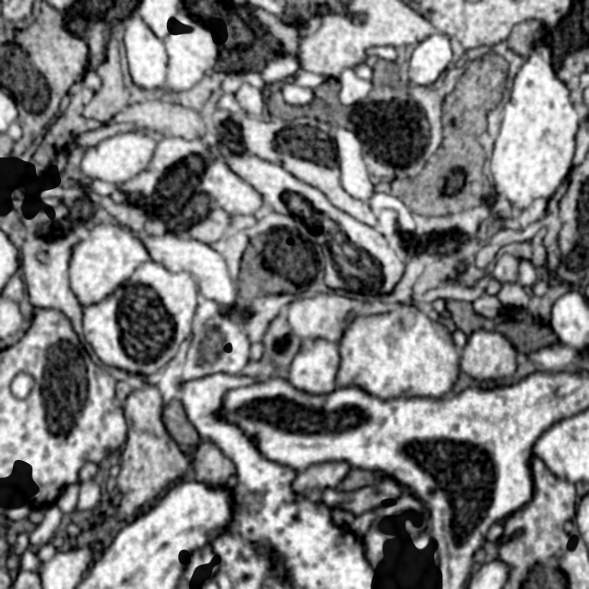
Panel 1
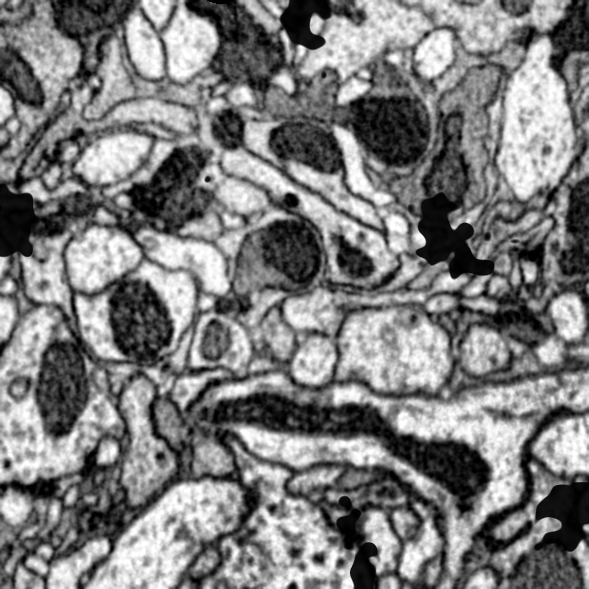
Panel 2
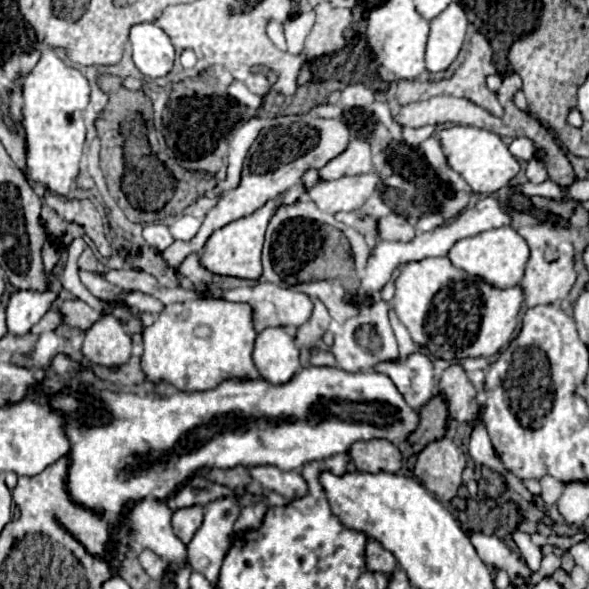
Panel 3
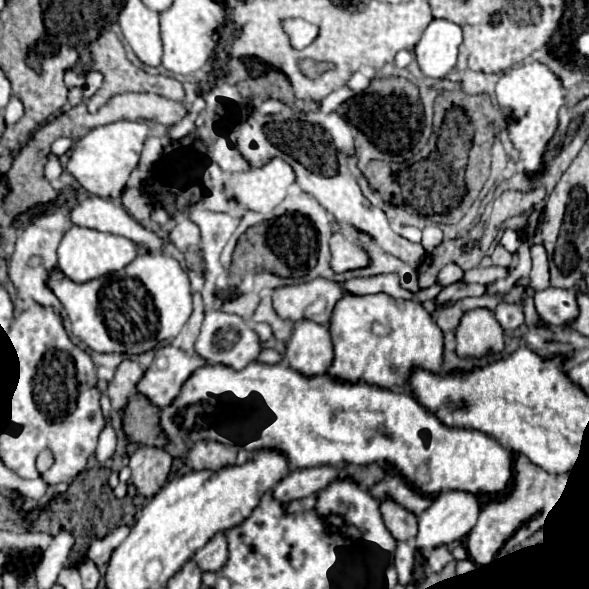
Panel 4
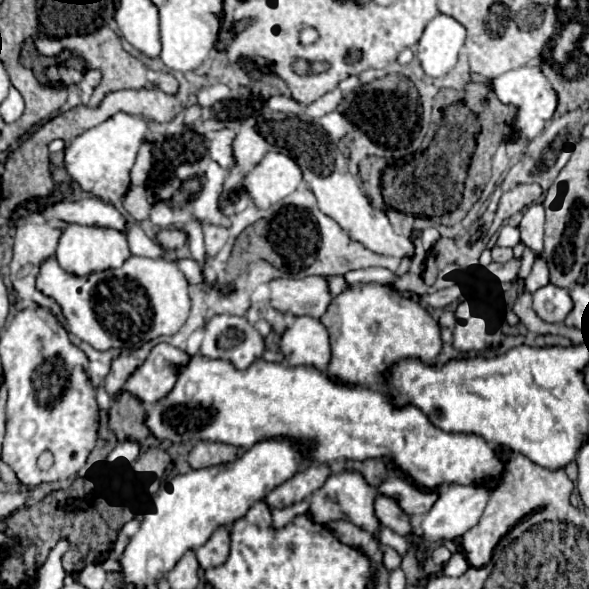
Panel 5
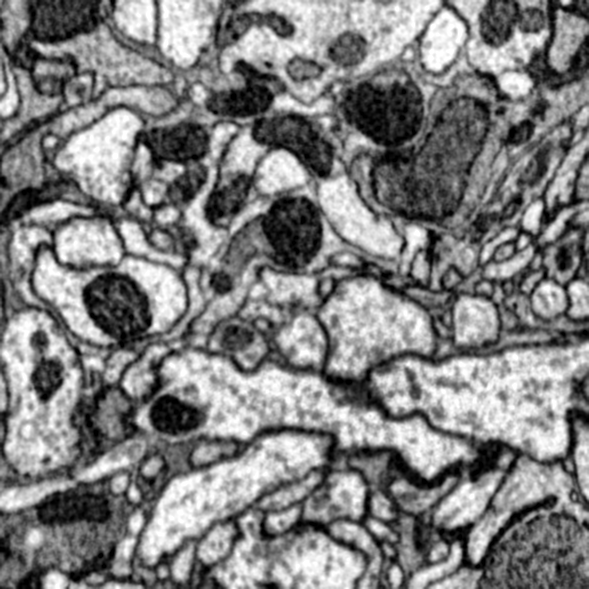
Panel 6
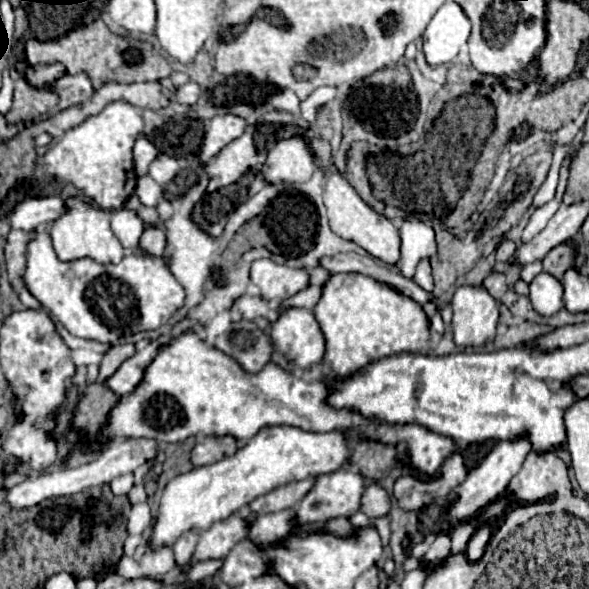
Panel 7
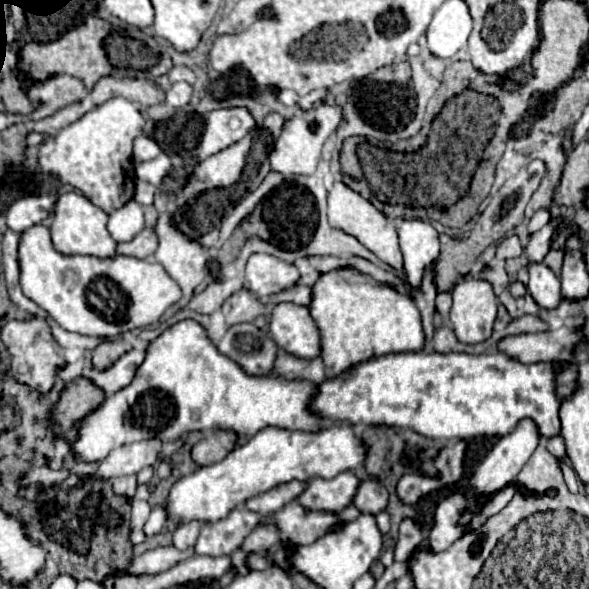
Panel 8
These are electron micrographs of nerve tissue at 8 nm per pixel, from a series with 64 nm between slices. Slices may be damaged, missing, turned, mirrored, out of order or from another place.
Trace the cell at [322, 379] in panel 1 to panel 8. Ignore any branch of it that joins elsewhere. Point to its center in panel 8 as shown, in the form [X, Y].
[292, 326]

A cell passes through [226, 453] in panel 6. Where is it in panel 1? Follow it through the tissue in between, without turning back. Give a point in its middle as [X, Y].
[211, 466]

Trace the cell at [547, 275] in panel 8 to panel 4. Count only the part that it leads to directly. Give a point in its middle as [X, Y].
[555, 306]

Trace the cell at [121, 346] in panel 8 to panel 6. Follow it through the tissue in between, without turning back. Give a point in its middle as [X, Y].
[122, 357]

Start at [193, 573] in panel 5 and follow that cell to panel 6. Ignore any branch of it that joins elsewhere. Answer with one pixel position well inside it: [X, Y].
[183, 562]

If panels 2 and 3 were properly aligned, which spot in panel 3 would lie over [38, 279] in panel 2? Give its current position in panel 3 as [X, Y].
[550, 279]

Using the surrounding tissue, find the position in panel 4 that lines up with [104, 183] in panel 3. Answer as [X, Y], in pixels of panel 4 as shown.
[484, 183]

